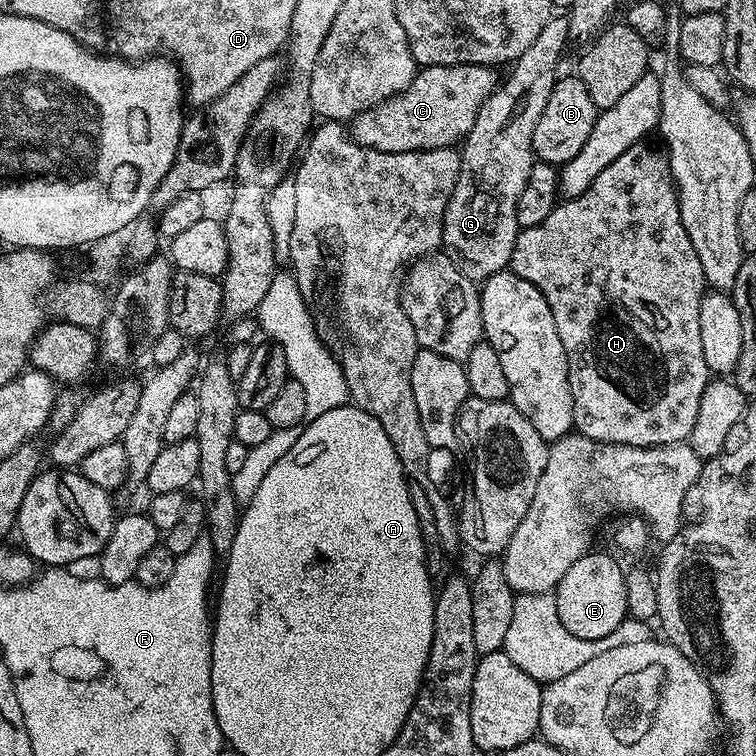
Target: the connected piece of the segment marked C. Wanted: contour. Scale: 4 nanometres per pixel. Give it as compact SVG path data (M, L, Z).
M455 64L454 66L430 66L429 68L421 67L417 71L416 76L412 79L412 84L405 92L400 92L397 96L390 97L389 100L378 102L374 106L370 106L365 112L359 112L357 116L353 116L350 121L350 135L354 142L358 142L362 146L366 146L370 150L382 150L390 154L398 154L399 152L425 152L431 148L450 148L459 145L464 137L474 126L474 122L478 118L478 110L482 110L482 106L490 98L490 94L496 91L498 87L498 76L496 80L497 69L486 64Z

